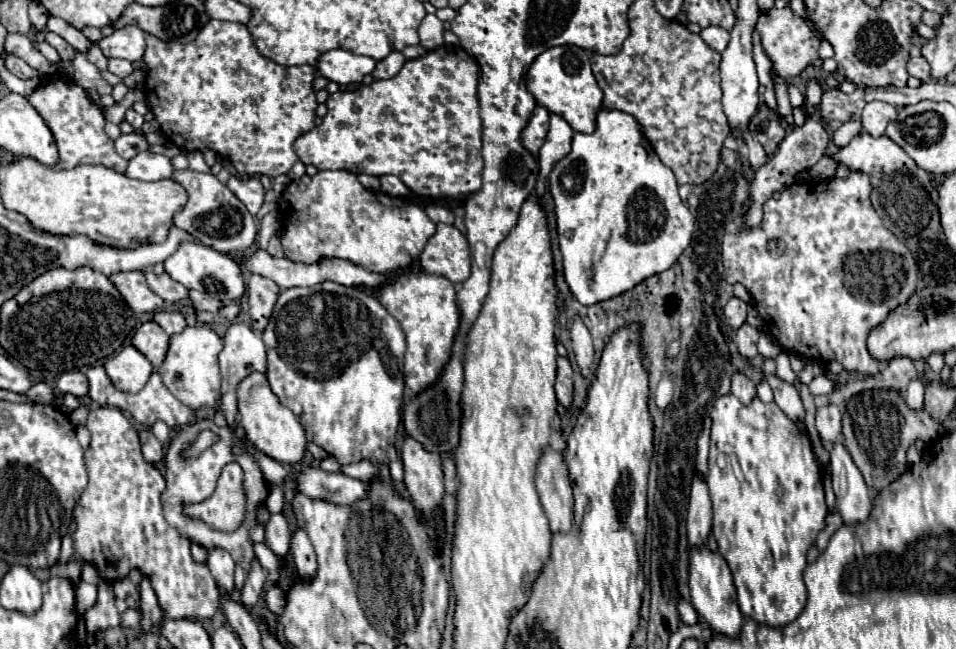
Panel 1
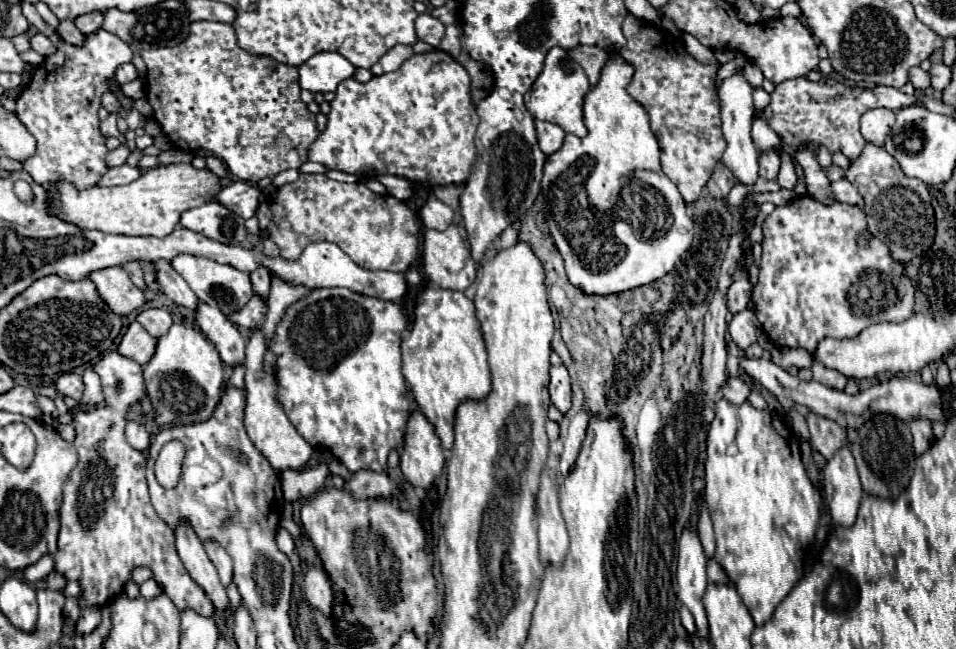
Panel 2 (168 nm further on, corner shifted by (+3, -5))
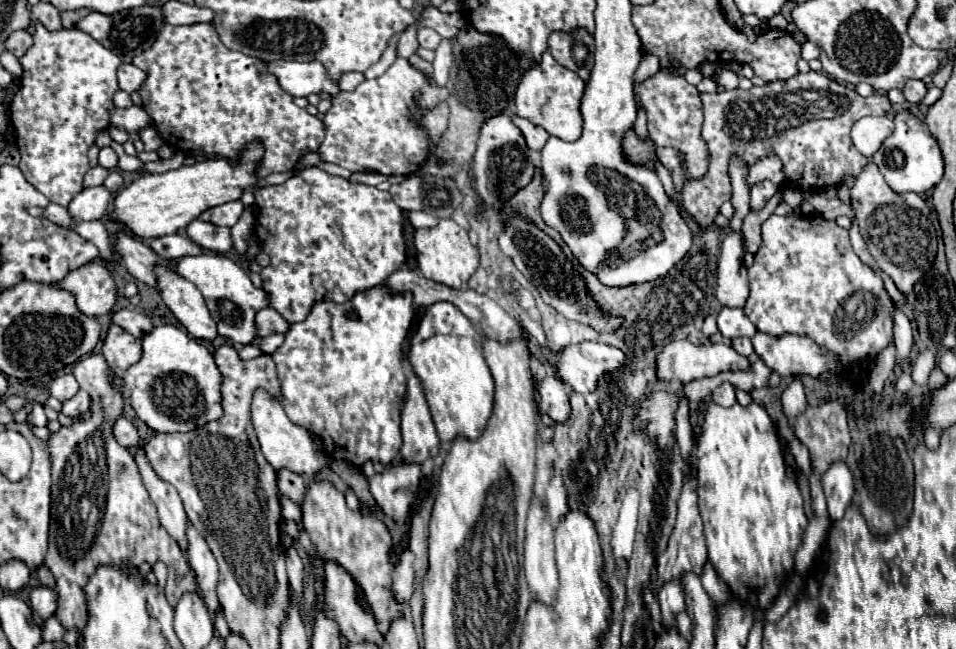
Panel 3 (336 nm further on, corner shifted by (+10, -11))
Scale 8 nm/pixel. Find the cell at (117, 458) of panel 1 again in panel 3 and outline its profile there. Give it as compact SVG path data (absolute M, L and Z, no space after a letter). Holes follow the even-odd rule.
M89 354L85 360L81 358L75 368L73 376L77 378L79 386L89 392L91 396L91 420L79 419L73 422L73 426L62 426L53 436L45 440L45 450L51 460L51 526L49 526L49 552L45 556L45 566L53 570L53 576L57 580L55 592L57 592L57 612L55 618L63 624L63 628L71 630L83 630L87 624L87 608L85 608L85 584L91 578L91 574L101 564L131 564L139 566L143 562L155 564L157 560L163 560L169 566L169 580L165 586L165 596L171 606L176 606L179 598L185 592L195 592L195 576L189 568L189 562L185 554L181 552L179 544L165 532L165 528L159 522L157 508L153 500L149 498L149 492L141 484L141 476L137 472L137 464L133 460L133 454L119 446L113 438L113 424L123 414L123 396L113 386L113 370L107 366L105 358L99 354ZM95 440L101 442L101 454L89 454L87 446L95 446Z

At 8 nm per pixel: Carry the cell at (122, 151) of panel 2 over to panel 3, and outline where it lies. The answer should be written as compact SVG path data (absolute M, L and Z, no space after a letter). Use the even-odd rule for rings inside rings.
M95 166L91 168L87 174L85 174L85 180L83 180L83 188L93 188L93 186L101 186L103 180L107 178L109 170L105 170L103 166Z

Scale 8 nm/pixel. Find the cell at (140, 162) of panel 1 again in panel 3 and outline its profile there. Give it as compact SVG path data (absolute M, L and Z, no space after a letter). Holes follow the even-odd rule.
M95 186L79 192L67 208L73 220L99 220L107 210L109 200L111 194L103 186Z

